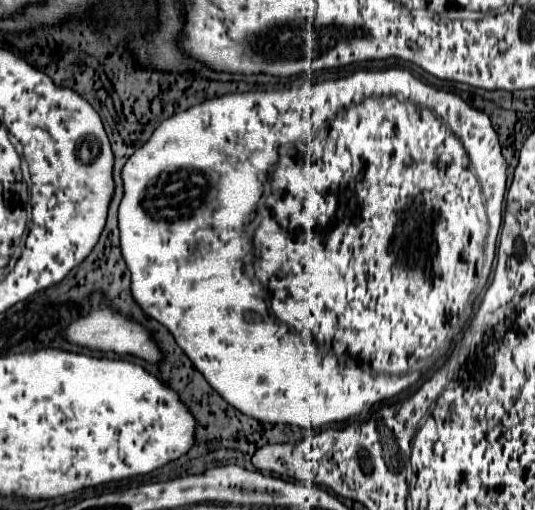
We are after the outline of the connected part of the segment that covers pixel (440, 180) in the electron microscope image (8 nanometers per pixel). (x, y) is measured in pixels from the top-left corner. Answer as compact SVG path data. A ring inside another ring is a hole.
M385 69L385 71L355 71L355 73L353 73L353 75L349 75L349 77L345 77L345 79L331 79L331 81L321 81L321 83L303 83L303 85L301 85L301 87L289 87L289 89L281 89L281 91L253 91L253 93L233 93L233 95L225 95L225 97L217 97L217 99L209 99L209 101L205 101L205 103L201 103L201 105L195 105L195 107L191 107L191 109L187 109L187 111L181 111L181 113L175 113L175 115L173 115L173 117L169 117L169 119L165 119L165 121L163 121L163 123L161 123L161 125L159 125L159 127L157 127L157 129L155 129L155 133L153 133L153 135L151 135L151 139L149 139L149 141L147 141L147 143L145 143L145 145L141 145L141 147L139 147L139 149L137 149L137 151L135 151L135 153L133 153L133 155L131 155L131 157L129 157L129 159L127 159L127 163L125 163L125 165L123 165L123 169L121 169L121 179L123 179L123 199L121 199L121 205L119 205L119 231L121 231L121 251L123 251L123 257L125 257L125 261L127 261L127 267L129 267L129 271L131 271L131 293L133 293L133 297L135 297L135 301L137 301L137 303L139 303L139 305L141 305L141 307L143 307L143 311L145 311L145 313L147 313L147 315L151 315L151 317L153 317L153 319L157 319L157 321L159 321L159 323L163 323L163 325L165 325L165 327L167 327L167 329L169 329L169 331L171 331L171 335L173 335L173 337L175 337L175 341L177 341L177 345L179 345L179 347L181 347L181 349L183 349L183 351L185 351L185 353L187 353L187 357L189 357L189 359L191 359L191 361L193 361L193 365L195 365L195 367L197 367L197 369L199 369L199 371L201 371L201 373L203 373L203 377L205 377L205 379L207 379L207 383L209 383L209 385L211 385L211 387L213 387L213 389L215 389L215 391L217 391L217 393L219 393L219 395L221 395L221 397L223 397L223 399L225 399L225 401L227 401L227 403L229 403L229 405L233 405L233 407L235 407L235 409L239 409L239 411L241 411L241 413L245 413L245 415L249 415L249 417L255 417L255 419L259 419L259 421L267 421L267 423L285 423L285 425L299 425L299 427L305 427L305 429L309 429L309 427L311 427L311 429L317 429L317 427L323 427L323 425L327 425L327 423L335 423L335 421L345 421L345 419L349 419L349 417L351 417L351 419L353 419L353 417L355 417L355 419L357 419L357 417L365 417L365 415L367 415L367 413L369 413L369 411L373 411L373 409L375 409L375 407L377 407L377 405L379 405L379 403L381 403L381 401L385 401L385 399L389 399L389 397L395 397L395 395L399 395L399 393L401 393L401 391L405 391L405 389L409 389L409 387L411 387L411 385L413 385L413 383L417 383L417 381L419 381L419 377L421 377L421 373L423 373L423 371L427 371L427 369L429 369L429 367L431 367L431 365L433 365L433 363L435 363L435 361L437 361L437 359L441 359L441 357L443 357L443 355L445 355L445 353L447 353L447 351L449 351L449 349L451 349L451 345L453 345L453 341L455 341L455 339L459 339L459 337L461 337L461 331L463 331L463 329L465 329L465 327L467 327L467 323L469 323L469 319L471 319L471 313L473 313L473 301L477 301L477 297L479 297L479 295L481 295L481 291L483 291L483 289L485 289L485 285L487 285L487 279L489 279L489 273L491 273L491 263L493 263L493 257L496 257L496 246L497 246L497 239L498 239L498 236L499 236L499 233L500 233L500 229L501 229L501 225L502 225L502 222L503 222L503 211L504 211L504 210L503 210L503 202L504 202L504 195L505 195L505 190L506 190L506 181L507 181L507 165L505 165L505 157L503 157L503 153L501 153L501 143L499 143L499 139L497 139L497 133L495 133L495 131L493 131L493 127L491 127L491 121L489 121L489 117L487 117L487 115L485 115L485 113L483 113L483 111L477 111L477 109L473 109L473 107L471 107L471 105L467 105L467 103L465 103L465 101L463 101L463 99L461 99L461 97L459 97L459 95L455 95L455 93L447 93L447 91L437 91L437 89L433 89L433 87L429 87L429 85L425 85L425 83L421 83L421 81L417 81L417 79L415 79L415 77L413 77L413 75L411 75L411 73L409 73L409 71L405 71L405 69ZM315 131L317 131L317 137L313 137L313 139L311 139L311 141L305 141L305 133L315 133ZM285 145L293 145L293 147L295 147L295 149L297 149L297 151L295 151L295 155L279 155L279 157L277 157L277 161L275 161L275 153L277 153L277 151L279 151L279 147L285 147ZM267 159L271 159L271 161L273 161L273 173L271 173L271 177L269 177L269 183L271 183L271 193L269 193L269 197L267 197L267 211L265 211L265 213L263 213L263 221L261 221L261 225L259 225L259 227L257 227L257 231L255 231L255 235L253 235L253 245L251 245L251 243L249 243L249 239L251 239L251 237L249 237L249 233L247 233L247 225L249 225L249 223L251 223L251 221L253 221L253 211L257 211L257 199L261 199L261 187L265 187L265 179L267 179L267 173L269 173L269 169L271 169L271 167L269 167L269 165L267 165ZM437 245L439 245L439 249L443 249L443 251L439 251L439 253L453 253L453 255L455 255L455 259L457 259L457 261L459 261L459 257L457 257L457 255L461 255L461 259L463 259L463 263L461 263L461 267L473 267L473 263L475 263L475 269L465 269L465 271L463 271L463 269L461 269L461 271L457 271L457 267L445 267L445 259L441 259L441 255L437 255ZM251 251L253 251L253 265L255 265L255 279L253 279L253 275L249 275L249 259L251 259Z

